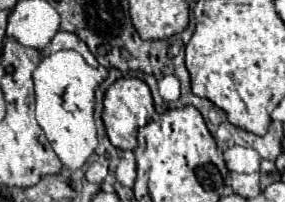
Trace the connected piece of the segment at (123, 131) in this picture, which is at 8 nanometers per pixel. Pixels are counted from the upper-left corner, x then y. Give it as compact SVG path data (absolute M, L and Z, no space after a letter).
M121 78L109 86L103 98L103 124L111 144L119 150L135 150L137 148L137 130L147 124L147 118L155 114L153 98L149 86L139 78Z

